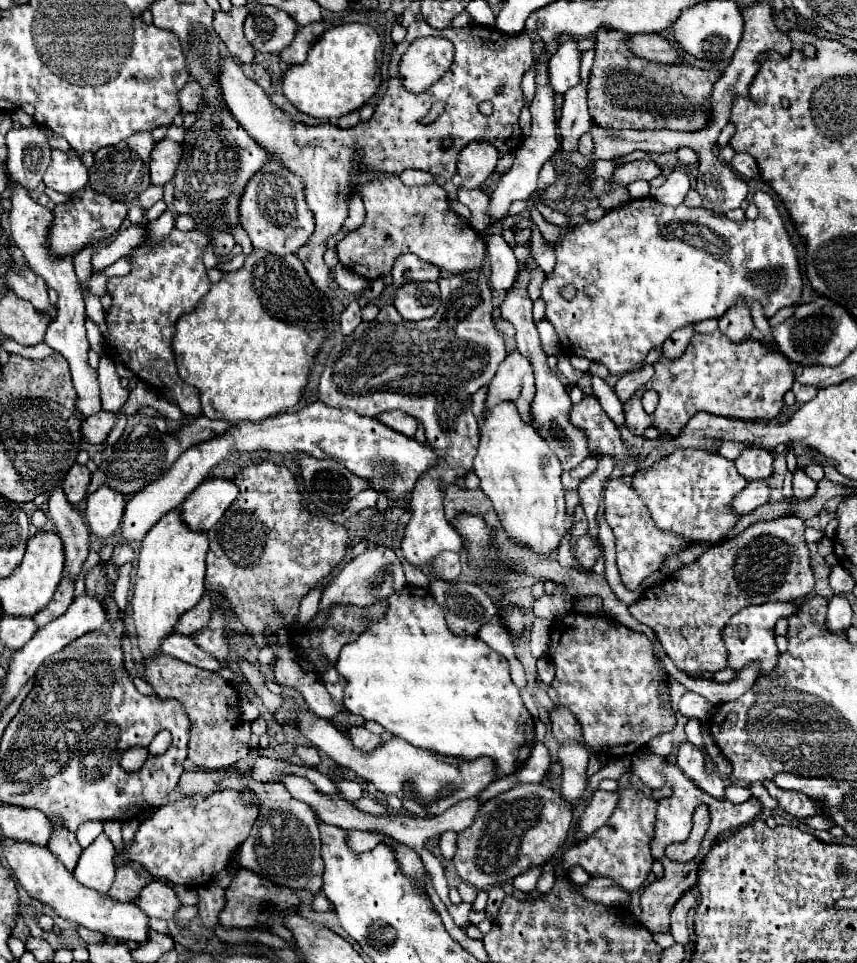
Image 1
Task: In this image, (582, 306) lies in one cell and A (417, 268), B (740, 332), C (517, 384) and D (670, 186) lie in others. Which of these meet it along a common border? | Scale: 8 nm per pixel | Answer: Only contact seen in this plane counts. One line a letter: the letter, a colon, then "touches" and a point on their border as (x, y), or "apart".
A: apart
B: touches (734, 304)
C: apart
D: touches (663, 203)

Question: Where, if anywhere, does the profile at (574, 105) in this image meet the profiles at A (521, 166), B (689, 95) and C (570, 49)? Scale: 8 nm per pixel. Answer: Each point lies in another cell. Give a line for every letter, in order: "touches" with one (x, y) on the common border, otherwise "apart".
A: touches (558, 132)
B: touches (587, 104)
C: touches (571, 87)

